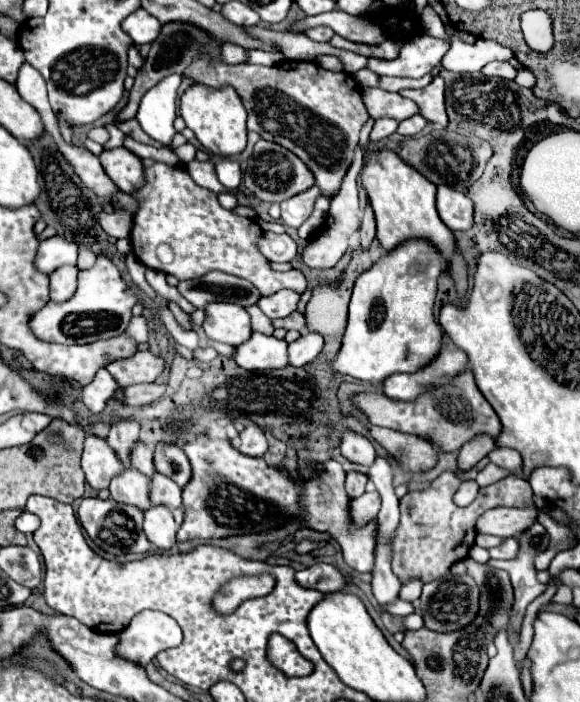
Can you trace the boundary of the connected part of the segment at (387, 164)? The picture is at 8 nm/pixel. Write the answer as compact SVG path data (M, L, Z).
M378 149L368 153L368 161L360 173L360 181L376 217L376 237L380 245L388 251L412 237L422 237L432 241L438 247L438 251L448 259L456 287L464 295L468 287L466 263L456 253L452 231L438 217L436 185L432 181L426 181L426 177L422 177L412 165L406 165L406 161L402 161L398 153L392 153L390 149Z

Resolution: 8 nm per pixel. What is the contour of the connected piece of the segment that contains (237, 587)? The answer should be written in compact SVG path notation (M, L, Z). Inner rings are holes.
M272 573L232 577L230 583L226 583L214 595L214 611L222 615L234 613L242 601L248 601L254 597L266 597L274 589L274 585L276 581Z

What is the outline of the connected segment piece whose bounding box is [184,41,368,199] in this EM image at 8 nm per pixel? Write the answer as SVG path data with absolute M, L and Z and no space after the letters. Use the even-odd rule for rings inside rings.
M208 41L200 49L198 57L194 57L192 65L186 67L186 77L190 77L196 83L204 83L210 87L222 87L222 85L232 85L242 99L242 105L248 111L248 131L256 131L262 139L278 143L286 149L290 149L294 155L298 155L306 167L314 173L316 185L320 189L320 195L332 199L338 189L340 181L344 179L352 157L354 149L358 143L358 135L362 125L368 121L366 107L362 105L362 91L360 85L354 83L354 77L350 73L332 73L316 65L314 61L284 61L280 65L264 67L264 65L252 65L252 63L242 63L242 65L228 65L220 61L220 49L212 49Z

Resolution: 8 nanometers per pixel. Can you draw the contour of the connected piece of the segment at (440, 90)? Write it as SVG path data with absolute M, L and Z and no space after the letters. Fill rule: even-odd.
M434 77L434 81L416 91L400 91L402 97L412 99L420 107L420 115L432 123L440 123L442 127L448 125L446 107L444 107L444 79Z

